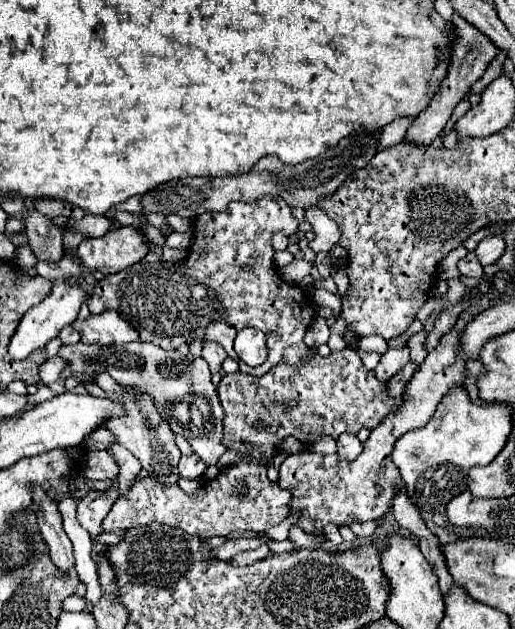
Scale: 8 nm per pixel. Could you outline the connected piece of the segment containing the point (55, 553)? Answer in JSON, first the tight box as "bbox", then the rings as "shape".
{"bbox":[34,491,74,575],"shape":[[[36,491],[34,511],[38,513],[38,525],[48,545],[50,559],[60,569],[60,573],[66,575],[70,569],[74,569],[74,553],[72,553],[72,543],[66,531],[62,529],[62,517],[56,505],[50,503],[50,499],[44,499],[44,491]]]}

